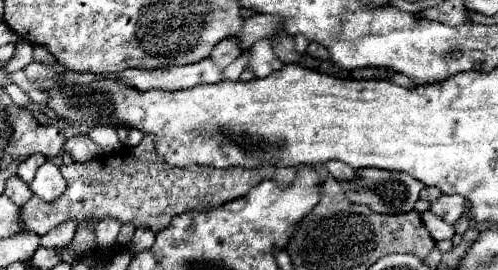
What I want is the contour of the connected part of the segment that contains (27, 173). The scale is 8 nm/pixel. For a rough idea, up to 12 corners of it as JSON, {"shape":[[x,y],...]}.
{"shape":[[33,154],[19,164],[19,176],[31,184],[37,168],[47,158],[43,154]]}

